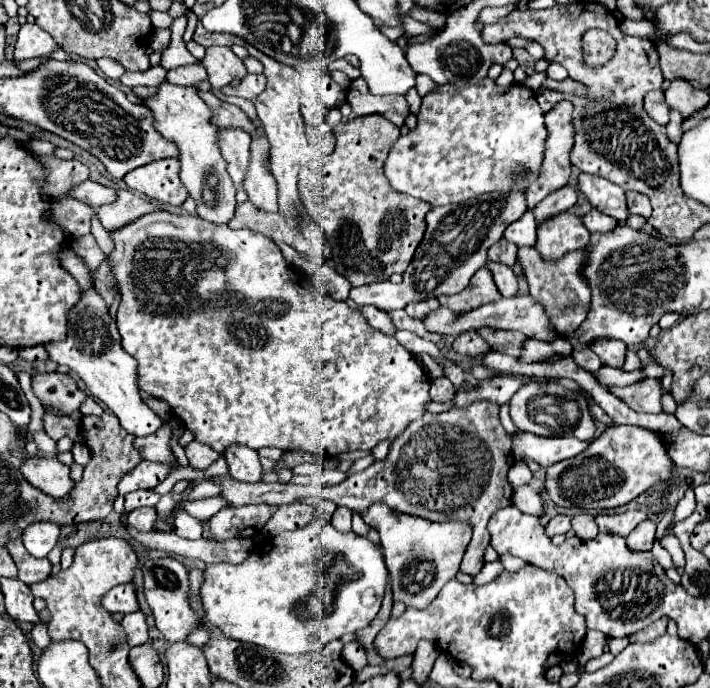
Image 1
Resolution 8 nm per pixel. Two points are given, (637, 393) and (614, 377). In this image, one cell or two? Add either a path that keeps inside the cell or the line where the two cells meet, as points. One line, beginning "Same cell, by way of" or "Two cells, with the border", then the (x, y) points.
Two cells, with the border (609, 389), (611, 387), (624, 387), (635, 384), (641, 382), (643, 379), (645, 379), (645, 377)

